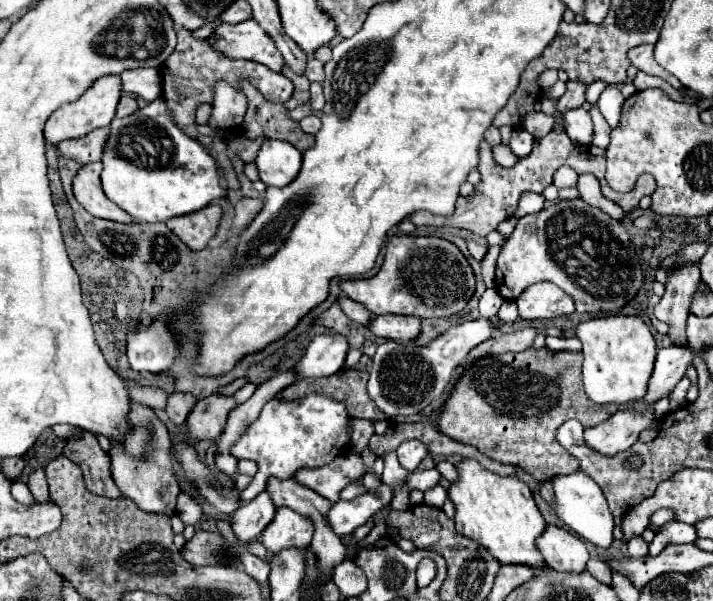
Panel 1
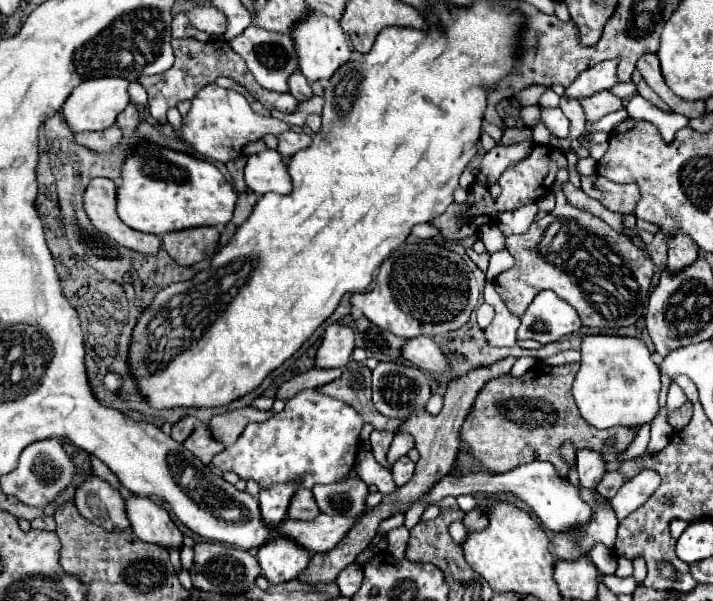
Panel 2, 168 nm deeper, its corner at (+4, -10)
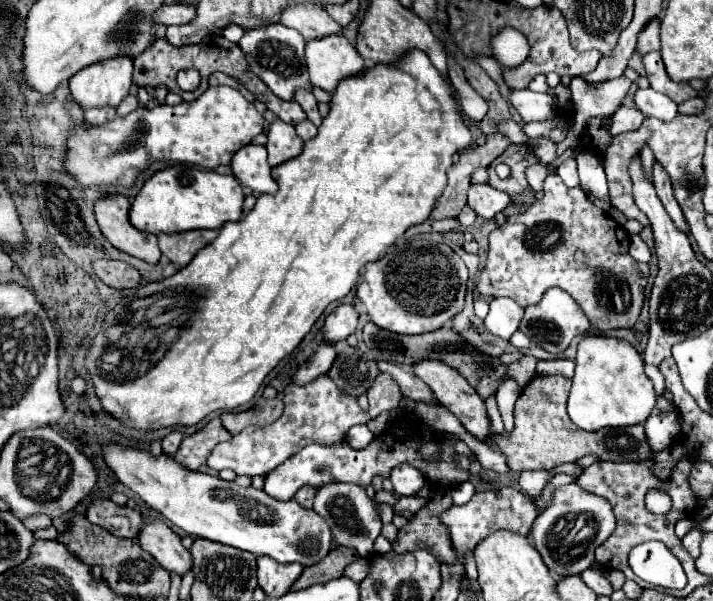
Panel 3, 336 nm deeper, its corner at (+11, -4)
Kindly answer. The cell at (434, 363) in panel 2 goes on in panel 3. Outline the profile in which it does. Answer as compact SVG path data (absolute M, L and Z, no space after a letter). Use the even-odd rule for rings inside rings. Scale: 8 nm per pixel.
M441 360L417 362L413 366L413 372L431 388L437 402L443 404L451 414L455 414L459 418L459 422L465 426L465 430L469 434L473 434L481 442L485 442L489 438L491 422L489 422L489 416L487 416L487 410L485 410L485 402L477 394L473 394L473 388L469 388L469 384L463 376L457 376L457 372L453 372L453 368L449 368L447 364L441 364Z

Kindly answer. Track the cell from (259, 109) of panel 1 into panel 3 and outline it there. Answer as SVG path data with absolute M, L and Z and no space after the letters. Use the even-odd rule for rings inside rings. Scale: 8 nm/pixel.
M215 72L215 74L211 74L209 76L209 84L211 86L221 86L221 84L225 84L225 86L231 86L231 88L235 88L235 90L239 90L249 102L253 102L255 100L255 96L243 86L243 84L239 84L235 78L231 78L231 76L227 76L227 74L223 74L223 72Z

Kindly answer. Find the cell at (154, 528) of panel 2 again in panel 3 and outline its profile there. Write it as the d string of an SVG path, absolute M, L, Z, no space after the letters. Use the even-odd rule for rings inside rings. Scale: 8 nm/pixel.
M163 520L145 522L139 536L139 544L169 572L183 576L193 566L191 552L183 548L181 538Z

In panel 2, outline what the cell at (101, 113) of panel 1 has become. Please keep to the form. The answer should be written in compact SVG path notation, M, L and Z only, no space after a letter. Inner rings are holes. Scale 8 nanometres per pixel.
M98 78L98 80L88 80L76 86L76 90L70 94L70 98L62 106L62 116L64 122L68 124L72 134L82 134L82 132L98 132L106 130L116 122L116 116L128 106L128 80L120 78Z

